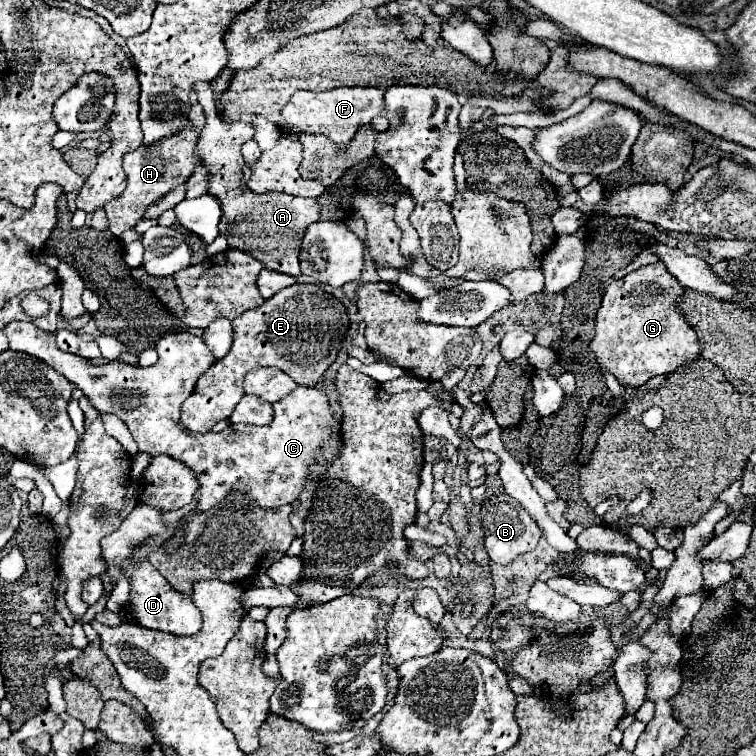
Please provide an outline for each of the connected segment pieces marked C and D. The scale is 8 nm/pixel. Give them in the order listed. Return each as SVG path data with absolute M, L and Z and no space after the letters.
M12 322L2 332L10 340L10 350L26 352L46 362L76 384L96 410L116 414L132 432L140 452L150 456L166 454L184 462L200 484L200 502L196 510L208 510L208 506L220 504L232 490L240 490L264 508L294 502L304 490L312 460L320 448L328 444L332 438L332 426L336 426L326 392L298 386L272 404L274 418L268 426L232 424L220 434L192 434L190 430L184 430L180 426L180 406L184 396L192 392L192 384L196 384L204 370L214 364L212 352L202 338L190 336L188 332L166 334L160 338L160 360L148 368L136 368L124 362L88 364L88 360L80 356L58 350L56 336L44 334L30 322Z
M148 560L136 562L130 576L130 600L122 606L122 612L130 614L130 620L134 624L174 636L192 636L200 630L200 612L192 604L190 596L172 590L172 586L168 586L168 580Z

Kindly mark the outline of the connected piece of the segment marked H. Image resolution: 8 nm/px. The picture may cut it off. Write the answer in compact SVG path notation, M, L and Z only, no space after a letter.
M186 124L180 132L166 136L150 146L140 146L134 152L128 152L124 156L124 172L126 172L126 190L104 204L104 212L110 222L110 232L114 236L120 236L124 230L134 228L134 224L142 218L144 210L156 202L156 198L162 198L166 192L170 192L176 184L184 184L196 170L196 156L194 146L198 142L198 132L192 124Z

